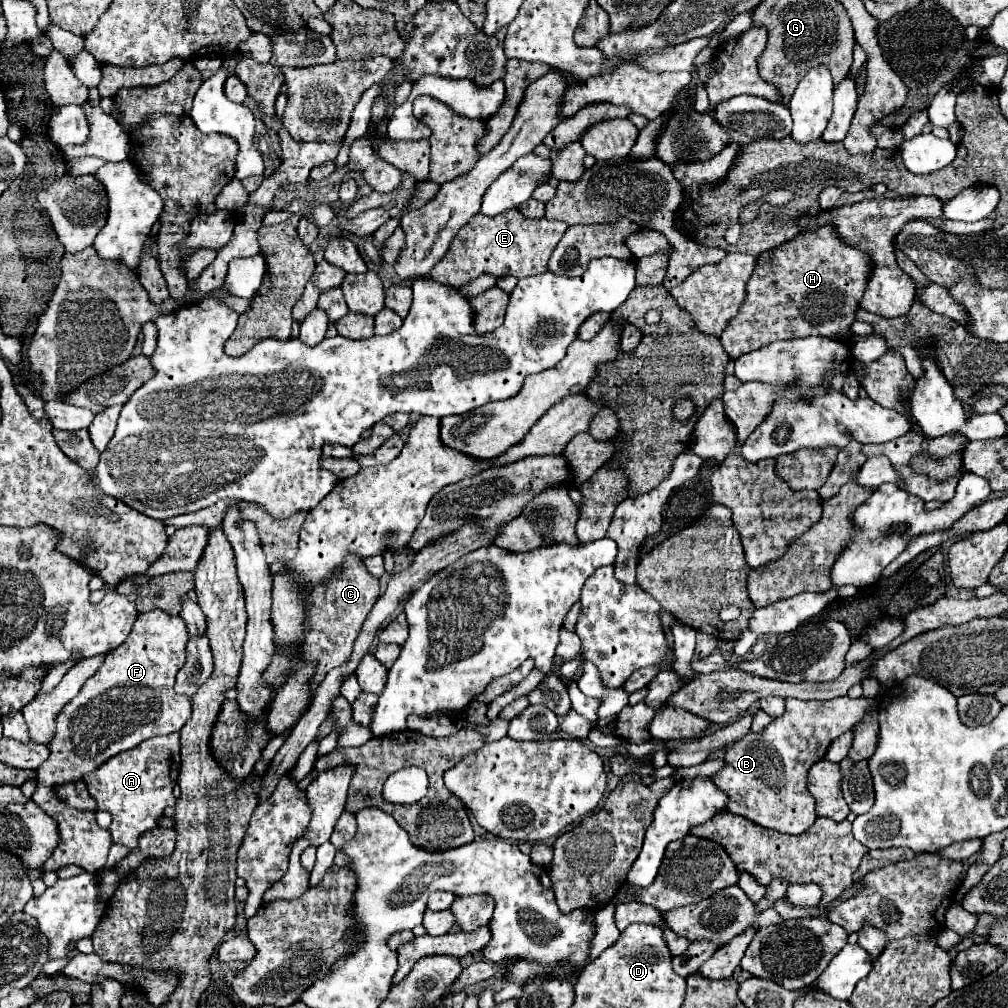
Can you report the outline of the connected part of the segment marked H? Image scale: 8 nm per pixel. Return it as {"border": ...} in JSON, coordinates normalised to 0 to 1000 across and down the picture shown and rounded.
{"border":[[[825,224],[794,232],[778,244],[760,248],[742,278],[740,296],[714,331],[720,351],[730,357],[736,351],[762,343],[770,337],[817,333],[843,337],[843,321],[861,282],[865,260],[861,252],[835,240]]]}

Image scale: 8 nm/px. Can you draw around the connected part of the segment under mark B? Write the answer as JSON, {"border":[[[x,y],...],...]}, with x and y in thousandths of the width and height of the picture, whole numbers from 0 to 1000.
{"border":[[[833,690],[827,694],[780,694],[780,706],[768,712],[754,728],[740,728],[718,748],[718,762],[710,766],[706,776],[722,788],[722,806],[738,810],[752,819],[780,827],[800,825],[808,813],[808,792],[800,782],[802,762],[815,754],[821,740],[843,724],[863,704],[865,692],[845,694]]]}

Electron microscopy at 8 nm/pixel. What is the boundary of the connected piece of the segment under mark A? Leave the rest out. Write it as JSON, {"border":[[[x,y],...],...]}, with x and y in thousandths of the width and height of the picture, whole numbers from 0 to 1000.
{"border":[[[167,728],[159,732],[149,732],[139,740],[111,750],[95,766],[83,770],[87,786],[95,794],[97,804],[111,808],[111,817],[107,825],[113,837],[123,837],[135,841],[137,829],[143,823],[155,819],[157,810],[163,808],[165,800],[173,800],[175,792],[171,788],[179,766],[179,728]]]}

